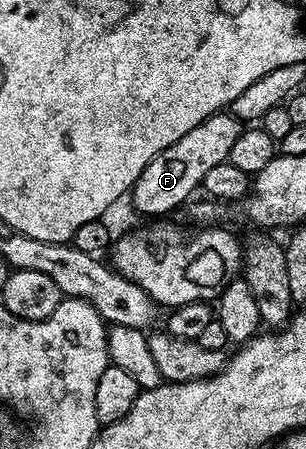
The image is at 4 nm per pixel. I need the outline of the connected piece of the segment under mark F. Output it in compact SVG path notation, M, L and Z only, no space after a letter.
M232 112L212 114L203 120L203 124L195 124L187 136L179 136L171 148L163 148L163 152L143 168L143 176L139 176L131 191L134 208L141 214L153 214L149 216L172 215L169 213L176 206L183 205L185 201L188 203L194 197L192 194L204 183L209 169L229 161L231 147L235 140L239 140L242 129L243 124Z

